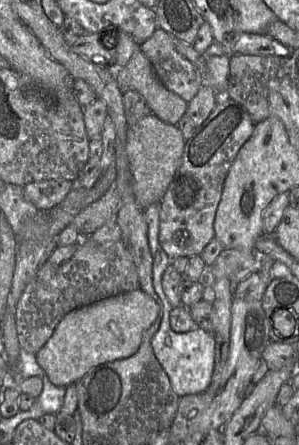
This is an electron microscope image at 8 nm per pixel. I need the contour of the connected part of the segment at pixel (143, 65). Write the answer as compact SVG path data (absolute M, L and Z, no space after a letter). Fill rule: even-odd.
M136 52L129 62L114 71L114 78L123 90L135 90L140 93L153 114L162 121L176 125L187 111L188 102L169 91L157 78L149 59L141 52Z

